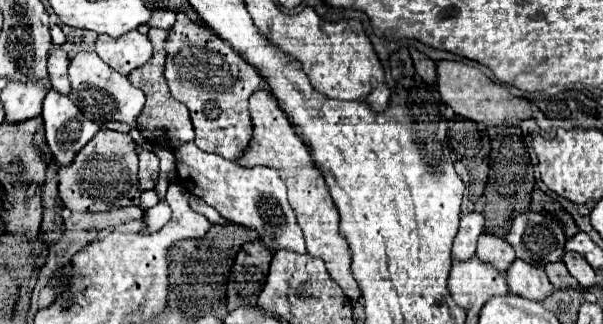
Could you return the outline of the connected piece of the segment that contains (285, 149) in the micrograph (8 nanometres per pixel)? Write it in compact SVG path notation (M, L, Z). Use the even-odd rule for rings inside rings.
M265 88L257 90L251 96L249 110L251 110L251 118L253 118L253 142L247 148L249 152L243 154L243 158L237 162L243 166L259 166L261 164L261 166L273 166L279 170L279 176L289 190L289 204L295 210L297 224L303 230L307 254L321 258L325 262L329 274L333 276L333 280L341 286L341 290L351 300L357 300L361 296L361 290L349 270L351 254L347 250L345 238L339 234L339 224L337 224L339 214L337 214L331 198L327 198L327 186L323 182L323 176L313 168L309 150L305 148L305 144L299 140L295 130L291 128L289 120L285 118L281 108L277 106L275 98Z

